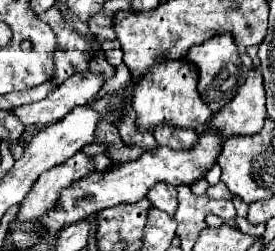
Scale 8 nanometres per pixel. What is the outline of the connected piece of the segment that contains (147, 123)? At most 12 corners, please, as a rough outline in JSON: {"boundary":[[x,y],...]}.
{"boundary":[[186,61],[154,65],[134,87],[140,133],[198,129],[212,117]]}

